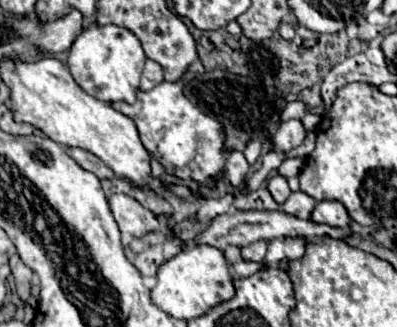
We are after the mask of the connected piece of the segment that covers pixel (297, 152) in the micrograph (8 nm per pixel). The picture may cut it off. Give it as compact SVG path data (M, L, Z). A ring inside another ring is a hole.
M307 132L306 138L303 143L298 146L298 148L292 148L290 152L288 152L288 158L305 158L314 150L314 146L316 144L316 133L315 132Z

